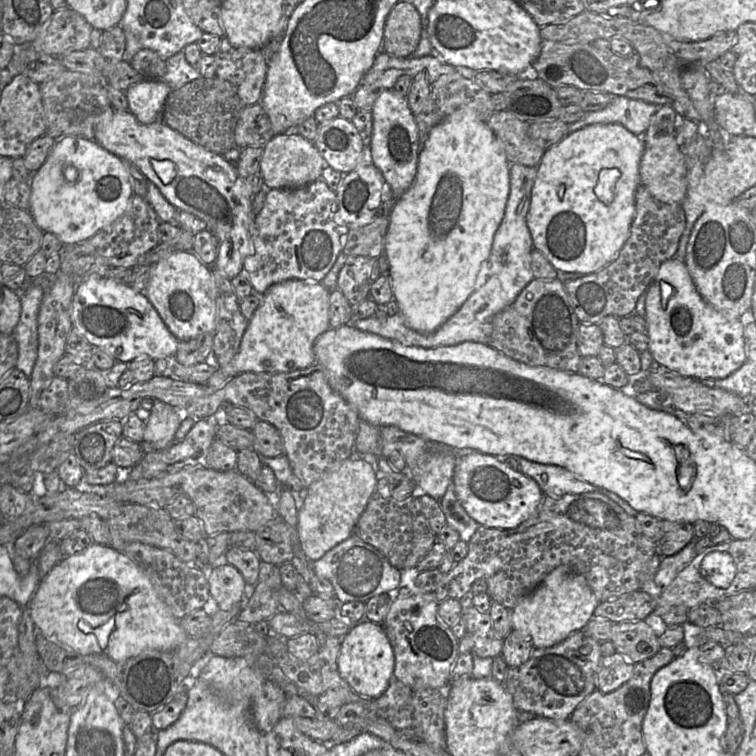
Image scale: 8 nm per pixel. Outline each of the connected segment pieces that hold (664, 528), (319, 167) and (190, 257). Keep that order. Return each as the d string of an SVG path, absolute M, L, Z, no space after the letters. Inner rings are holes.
M661 521L660 534L656 540L656 555L668 557L682 550L694 539L693 524L684 521Z
M296 130L275 135L263 147L259 170L264 185L270 189L289 189L305 186L321 178L326 165L313 142L305 139Z
M177 251L150 265L146 296L170 332L185 342L216 329L216 288L211 269L193 251Z

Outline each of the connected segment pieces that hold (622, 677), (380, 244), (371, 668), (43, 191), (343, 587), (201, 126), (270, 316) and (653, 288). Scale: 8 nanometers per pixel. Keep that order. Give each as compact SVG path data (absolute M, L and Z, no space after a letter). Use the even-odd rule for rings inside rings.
M617 652L603 656L597 670L596 689L603 693L616 690L630 679L634 665Z
M377 215L372 222L359 228L349 228L342 253L377 259L384 252L384 240L389 217Z
M367 619L357 623L342 639L338 655L338 670L351 689L363 698L379 698L393 677L395 656L382 624Z
M76 135L56 139L43 165L31 173L29 211L37 226L43 232L54 234L63 245L84 242L112 224L125 212L134 195L125 162L94 139ZM68 165L77 168L77 180L68 181L64 177Z
M354 534L312 562L311 567L316 575L331 582L334 597L342 603L352 601L366 603L382 593L394 593L400 587L402 580L400 570L392 566L377 548L365 543Z
M217 76L200 77L170 91L160 119L194 143L224 155L237 147L234 130L239 113L245 106L232 83Z
M289 279L272 285L260 296L260 305L248 321L237 354L209 378L216 389L244 372L284 373L316 363L314 343L330 328L330 291L321 282Z
M671 258L660 265L655 279L646 290L644 319L647 322L648 350L657 364L672 372L704 382L726 378L745 362L744 324L740 319L725 318L703 299L697 291L685 261Z

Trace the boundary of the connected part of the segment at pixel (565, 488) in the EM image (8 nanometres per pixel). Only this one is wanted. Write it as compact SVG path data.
M517 457L517 461L520 472L538 483L544 497L596 492L617 503L628 515L635 517L638 514L635 509L615 493L586 482L564 467L536 463L522 457Z

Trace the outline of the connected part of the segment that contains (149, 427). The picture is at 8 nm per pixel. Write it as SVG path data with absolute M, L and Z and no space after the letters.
M156 401L146 422L144 442L149 449L164 450L174 443L175 434L180 427L181 420L178 409Z

